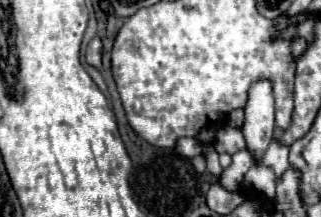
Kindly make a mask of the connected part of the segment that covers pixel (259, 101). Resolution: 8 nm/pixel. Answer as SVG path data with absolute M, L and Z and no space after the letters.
M255 80L249 88L249 98L245 104L245 124L243 134L247 148L255 158L261 158L275 134L275 102L271 80Z

